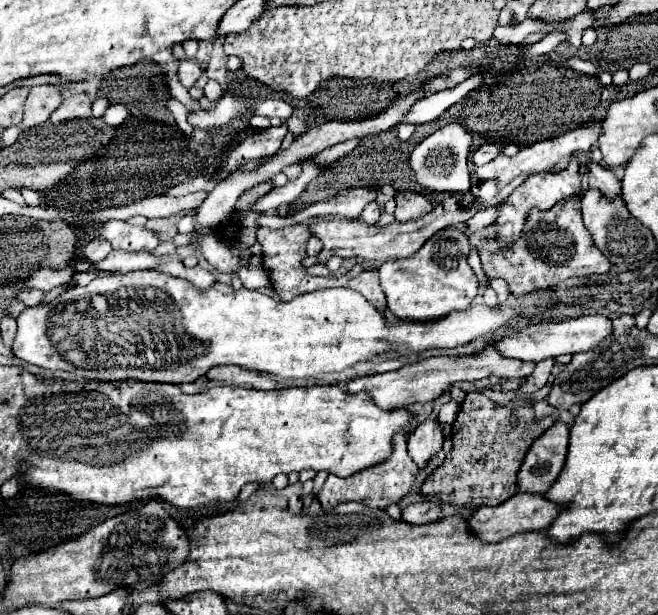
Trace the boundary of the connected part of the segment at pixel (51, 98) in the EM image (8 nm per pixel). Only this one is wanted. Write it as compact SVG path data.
M42 84L42 86L34 86L28 94L26 106L24 106L24 120L22 120L22 130L44 124L50 114L64 102L62 92L58 90L58 86L50 86L50 84Z

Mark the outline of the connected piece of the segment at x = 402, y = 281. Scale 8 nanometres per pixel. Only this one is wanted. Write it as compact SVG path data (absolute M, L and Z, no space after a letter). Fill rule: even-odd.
M444 228L438 230L426 244L406 260L384 262L380 272L380 286L386 294L386 304L390 314L402 320L436 320L452 310L470 308L472 300L478 294L478 278L468 264L470 238L456 230Z

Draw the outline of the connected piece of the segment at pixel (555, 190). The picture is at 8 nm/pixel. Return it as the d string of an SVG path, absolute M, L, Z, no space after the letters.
M570 162L564 170L552 174L532 174L520 188L516 188L500 210L498 222L508 222L504 218L518 218L524 212L524 220L530 208L550 210L558 200L578 196L582 192L582 182L578 178L578 162Z

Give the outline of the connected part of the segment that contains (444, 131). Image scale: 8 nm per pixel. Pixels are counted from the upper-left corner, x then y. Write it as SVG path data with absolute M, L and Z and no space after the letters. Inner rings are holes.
M454 122L448 124L428 138L424 138L414 152L410 154L410 166L414 168L416 182L432 192L440 194L456 194L456 192L468 192L470 186L470 146L472 146L472 132L466 130L462 124Z

